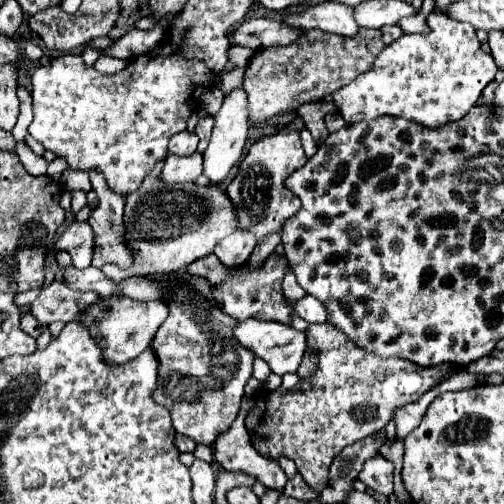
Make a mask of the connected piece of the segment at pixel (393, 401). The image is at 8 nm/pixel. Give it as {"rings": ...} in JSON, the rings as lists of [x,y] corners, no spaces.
{"rings":[[[310,324],[308,346],[320,350],[314,376],[302,378],[294,388],[276,388],[266,394],[260,390],[256,406],[246,416],[246,428],[254,448],[266,458],[288,456],[314,492],[328,484],[328,468],[342,448],[384,430],[396,408],[418,400],[438,382],[456,372],[454,364],[422,368],[408,360],[380,358],[364,352],[332,324]]]}

